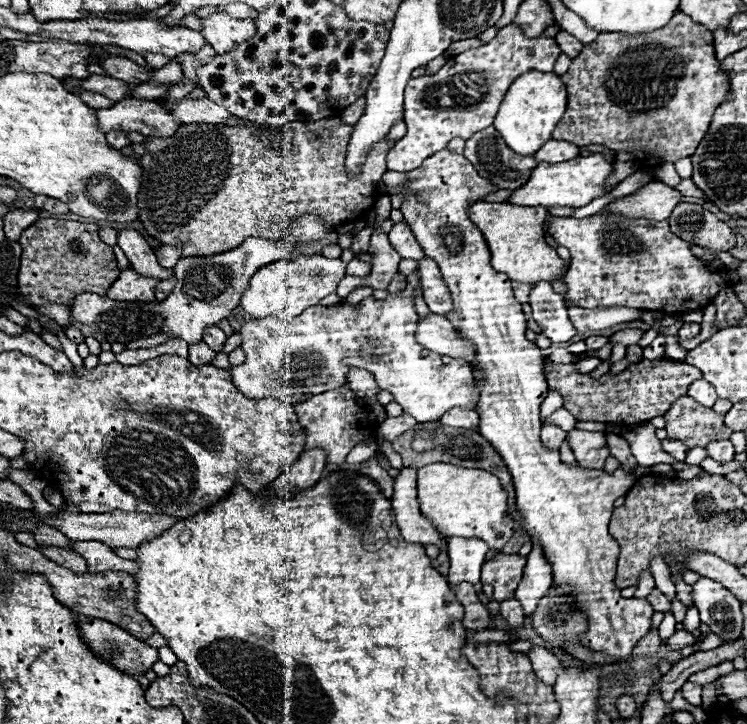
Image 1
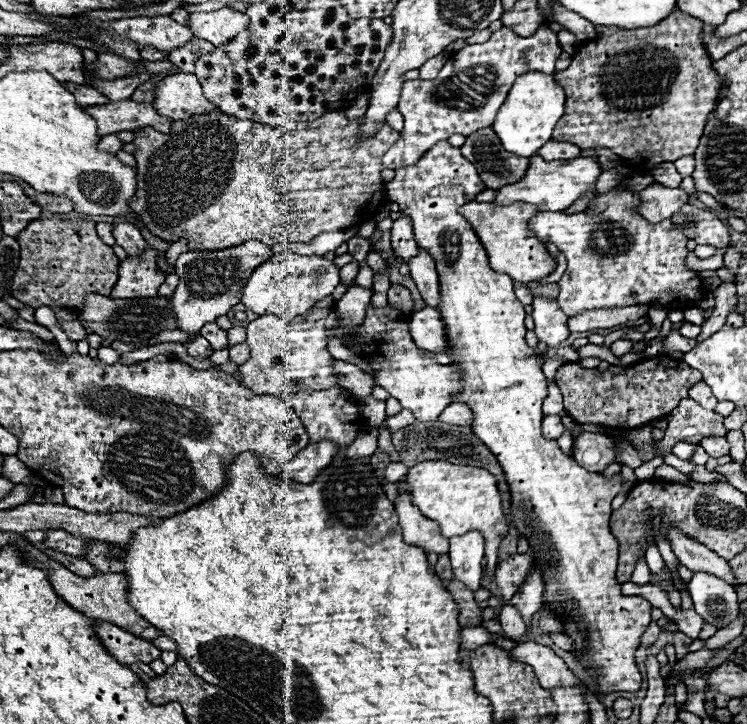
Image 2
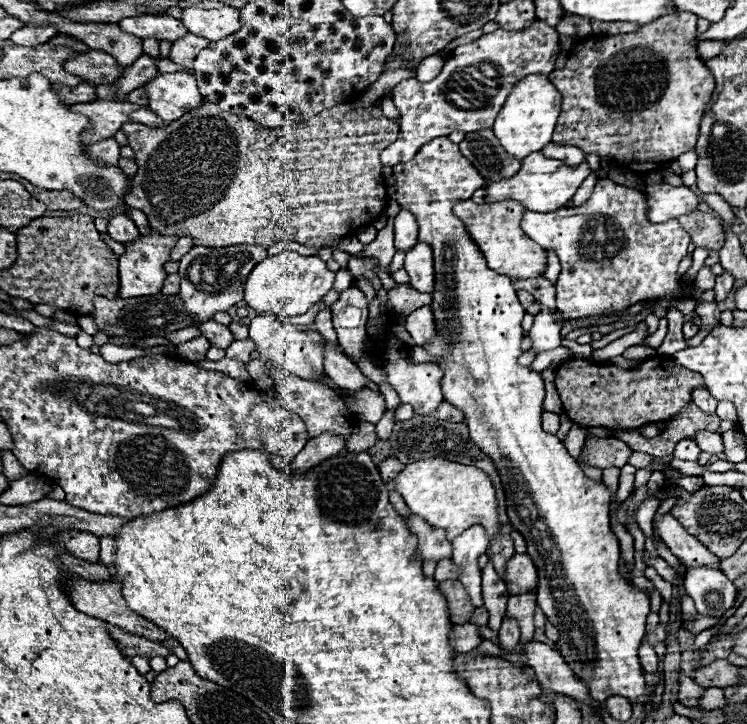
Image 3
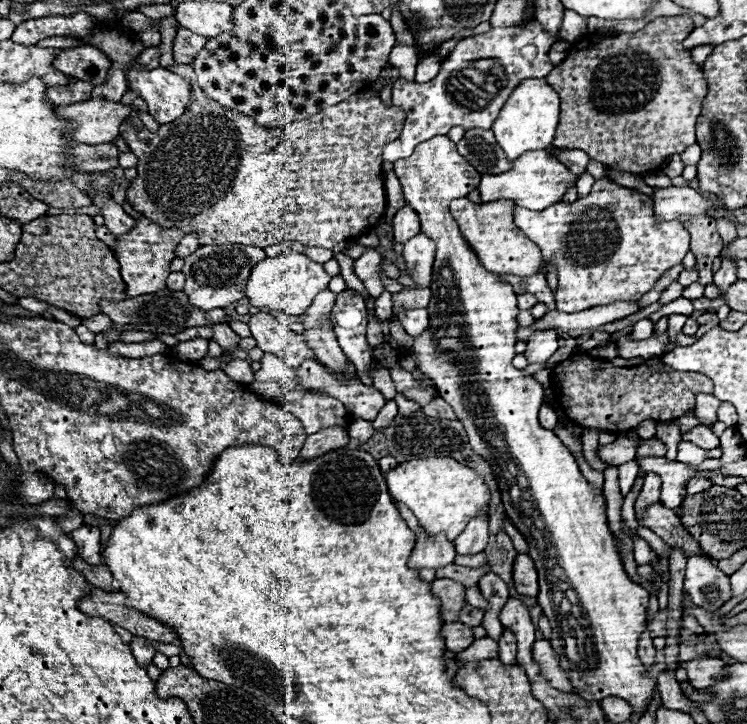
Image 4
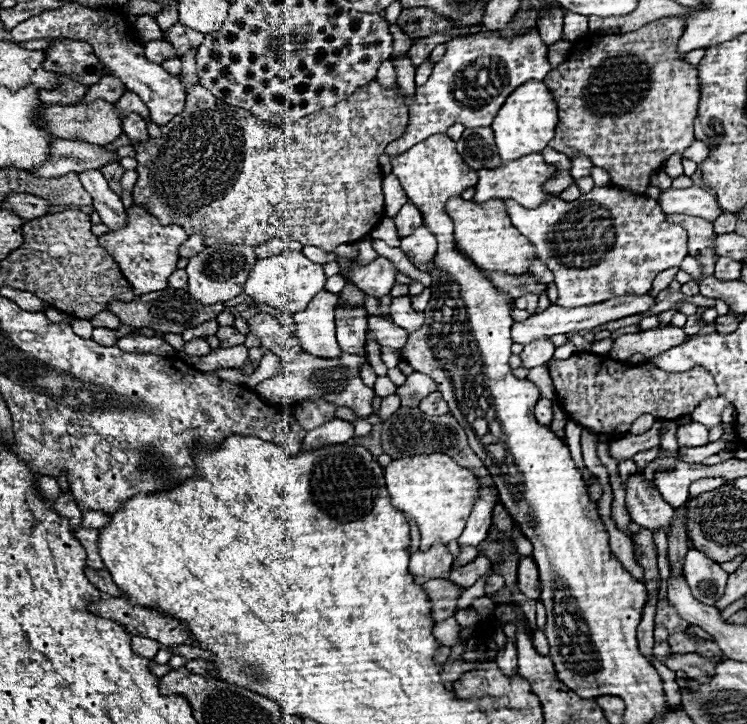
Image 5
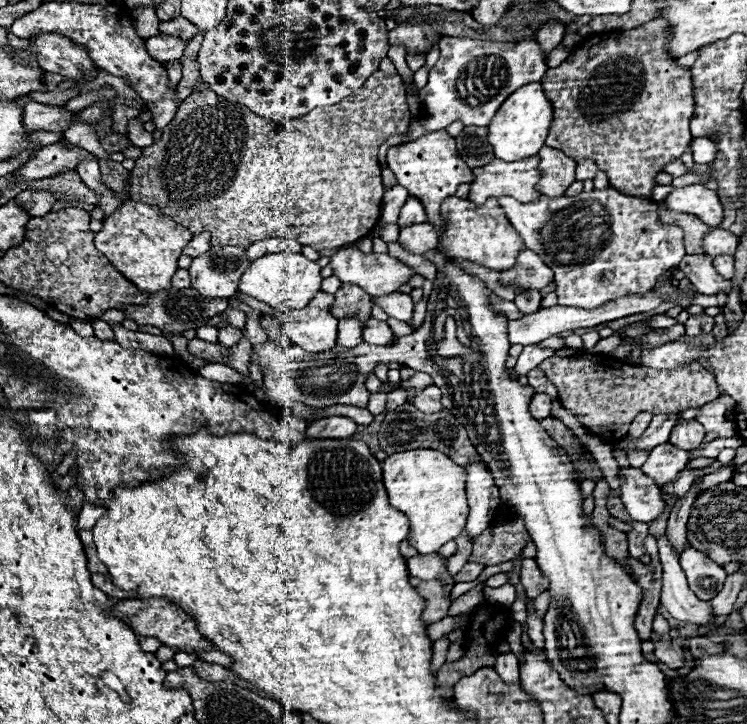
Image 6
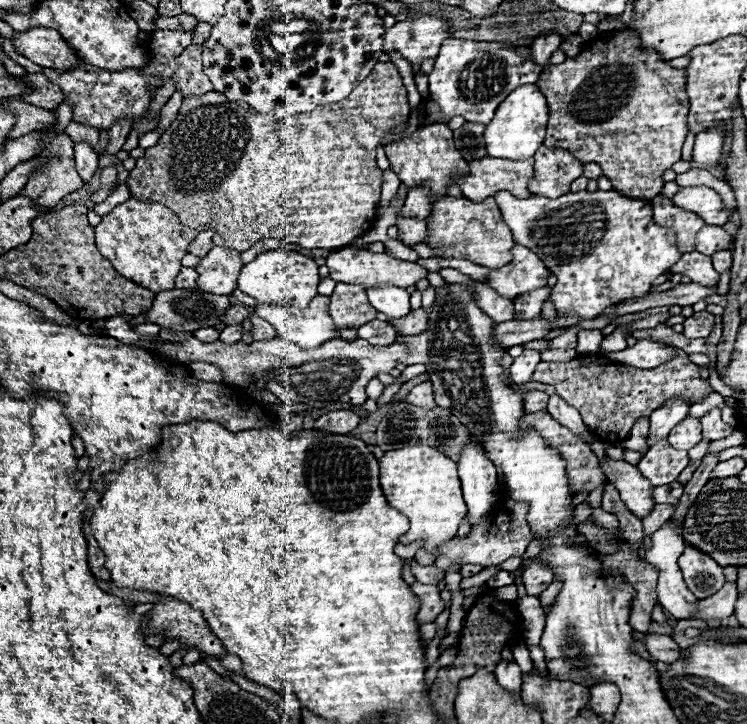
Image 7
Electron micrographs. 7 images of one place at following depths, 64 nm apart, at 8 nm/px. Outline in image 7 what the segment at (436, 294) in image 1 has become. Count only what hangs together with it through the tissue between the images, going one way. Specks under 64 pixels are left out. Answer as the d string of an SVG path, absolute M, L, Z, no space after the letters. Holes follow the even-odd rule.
M400 210L396 214L396 226L398 226L398 240L402 240L404 244L422 242L426 236L426 222L416 218L406 218L402 216Z

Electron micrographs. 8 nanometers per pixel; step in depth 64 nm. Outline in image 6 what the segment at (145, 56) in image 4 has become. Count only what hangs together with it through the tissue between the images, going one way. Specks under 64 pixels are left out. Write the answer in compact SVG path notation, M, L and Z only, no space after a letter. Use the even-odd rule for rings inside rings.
M158 34L146 40L146 48L148 54L158 60L158 62L166 62L166 60L178 60L184 50L186 50L188 42L184 42L178 36L168 36L168 34Z

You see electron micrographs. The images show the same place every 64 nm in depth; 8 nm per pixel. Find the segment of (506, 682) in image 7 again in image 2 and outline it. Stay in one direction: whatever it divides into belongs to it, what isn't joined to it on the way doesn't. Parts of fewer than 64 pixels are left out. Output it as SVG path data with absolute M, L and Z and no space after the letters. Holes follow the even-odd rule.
M506 602L500 612L500 626L502 626L502 636L512 642L518 642L518 638L526 632L518 610L510 602Z

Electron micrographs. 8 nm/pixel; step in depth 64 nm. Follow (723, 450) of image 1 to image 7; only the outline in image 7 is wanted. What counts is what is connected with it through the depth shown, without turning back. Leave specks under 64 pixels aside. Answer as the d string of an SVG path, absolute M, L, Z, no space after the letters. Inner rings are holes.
M686 416L676 428L672 428L672 432L668 434L668 442L676 450L690 450L690 448L694 448L702 440L700 432L702 432L700 418Z

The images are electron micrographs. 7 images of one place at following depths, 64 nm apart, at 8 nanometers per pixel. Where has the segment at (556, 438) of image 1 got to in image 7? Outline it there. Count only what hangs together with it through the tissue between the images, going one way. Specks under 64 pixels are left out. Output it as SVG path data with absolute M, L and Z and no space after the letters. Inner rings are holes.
M528 390L524 394L524 412L526 414L532 414L532 412L538 412L538 410L546 410L546 404L548 404L548 394L546 392L540 392L540 390Z

